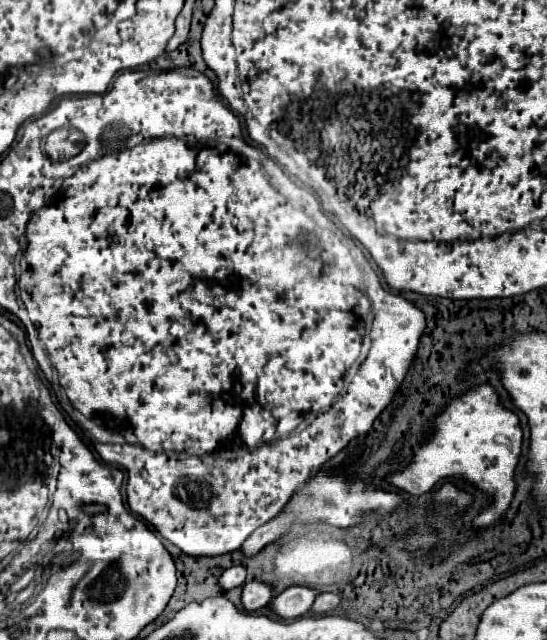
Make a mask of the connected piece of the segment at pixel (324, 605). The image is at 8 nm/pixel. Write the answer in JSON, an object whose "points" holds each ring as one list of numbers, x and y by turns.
{"points":[[320,593,320,595,316,597,314,605,312,605,312,611,322,615,322,613,332,611,330,605,338,605,338,603,340,603,340,595,338,595,338,593]]}

